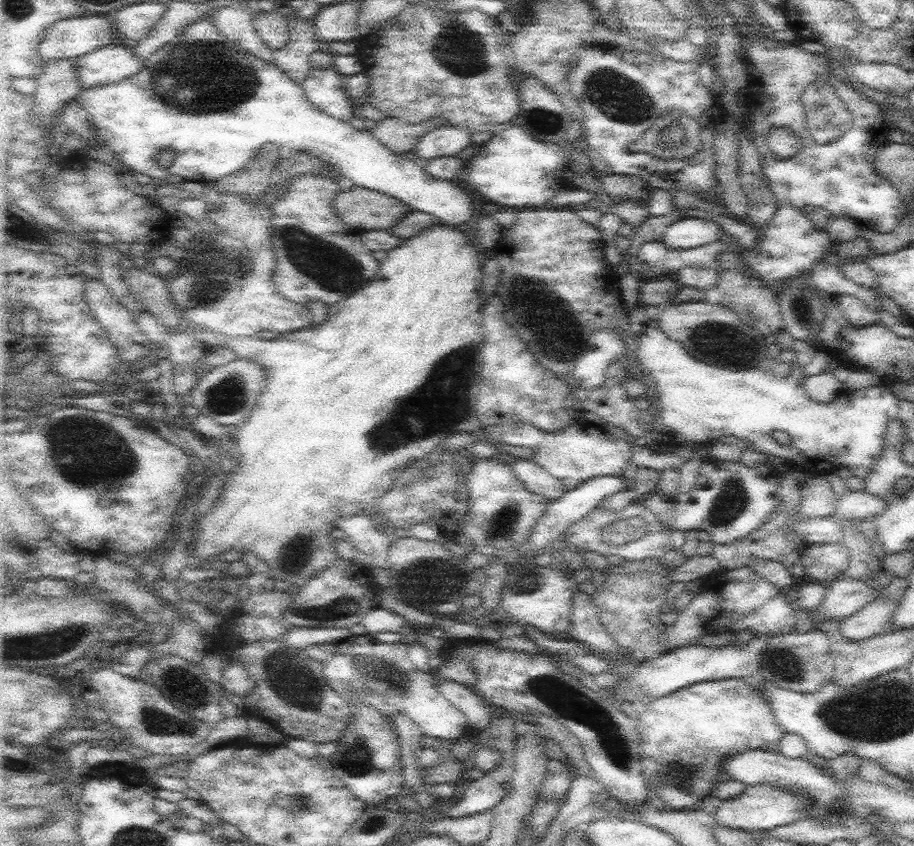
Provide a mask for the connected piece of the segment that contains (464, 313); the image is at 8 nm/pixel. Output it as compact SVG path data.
M434 224L425 231L416 233L412 238L404 239L402 244L393 248L387 254L384 262L380 263L380 268L368 284L365 284L359 291L353 292L346 300L340 300L334 307L328 309L327 319L322 326L312 326L304 328L294 334L286 334L278 339L264 340L261 337L236 337L228 338L224 335L213 334L212 331L205 331L200 327L194 328L189 325L189 320L181 314L181 308L173 302L166 280L153 271L133 268L131 271L123 272L121 279L126 282L129 291L143 304L146 311L150 311L164 326L171 328L181 328L183 332L190 336L201 338L207 341L209 346L219 344L220 347L229 347L234 350L238 357L244 359L254 359L256 364L260 364L267 374L267 387L263 390L262 396L258 398L253 411L248 420L237 425L237 433L232 441L239 450L240 464L237 464L230 473L226 475L223 492L217 499L214 506L204 515L198 516L194 525L193 540L188 544L188 561L186 567L199 567L206 561L213 561L212 556L218 556L228 552L228 550L238 550L243 552L244 557L255 554L258 559L264 562L269 570L272 580L285 582L288 590L293 592L304 588L316 572L324 572L332 564L338 562L336 551L336 538L330 535L330 531L335 528L335 524L347 516L364 515L362 508L378 506L380 498L391 490L395 480L400 473L413 462L428 456L441 442L454 432L480 433L482 430L480 419L476 414L477 396L481 383L481 367L483 356L481 348L484 344L485 334L483 325L483 308L488 301L488 297L480 291L482 288L482 265L478 262L478 255L486 249L475 241L469 230L463 226L450 226L448 224Z

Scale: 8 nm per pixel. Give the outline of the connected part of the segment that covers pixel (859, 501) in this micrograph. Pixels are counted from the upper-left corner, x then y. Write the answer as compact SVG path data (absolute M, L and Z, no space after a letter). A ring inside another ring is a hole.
M848 491L837 501L835 514L841 520L868 520L884 512L887 502L864 491Z

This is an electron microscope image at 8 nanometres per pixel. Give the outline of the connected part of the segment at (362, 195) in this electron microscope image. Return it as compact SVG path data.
M358 185L349 191L340 189L333 207L342 222L361 231L389 230L413 211L408 204L389 194Z

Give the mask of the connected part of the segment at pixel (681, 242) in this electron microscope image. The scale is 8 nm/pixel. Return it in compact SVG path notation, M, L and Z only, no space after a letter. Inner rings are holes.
M687 217L666 225L662 241L670 249L686 250L719 240L722 226L714 220Z

